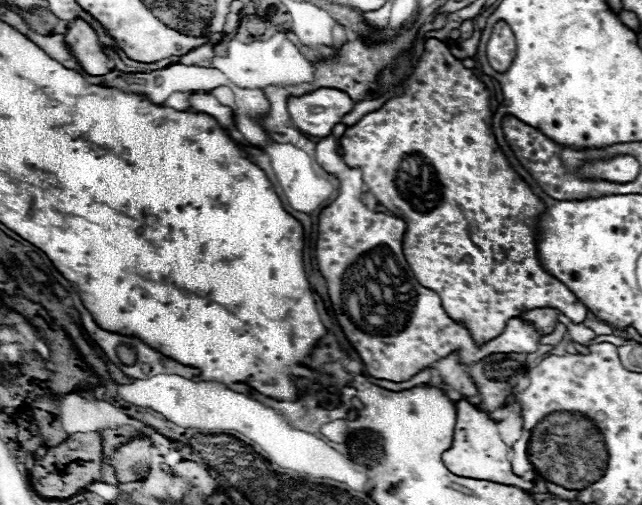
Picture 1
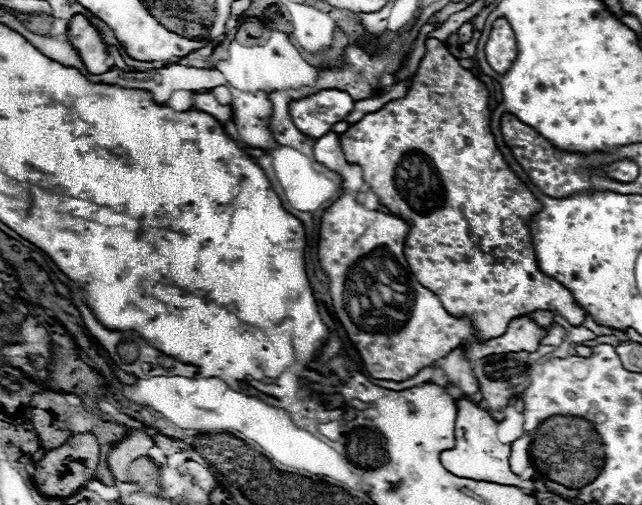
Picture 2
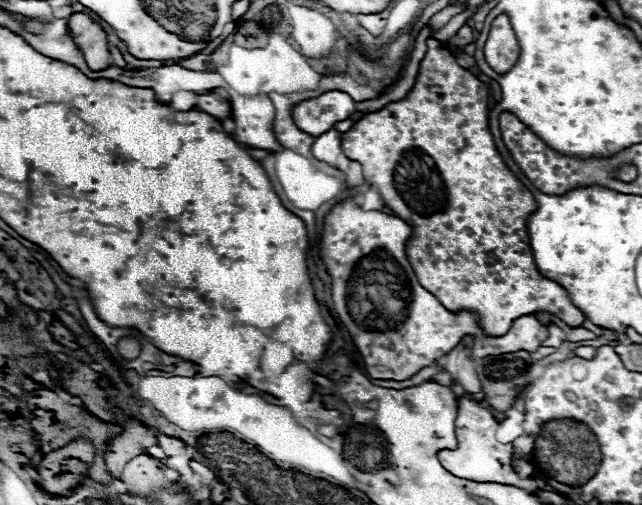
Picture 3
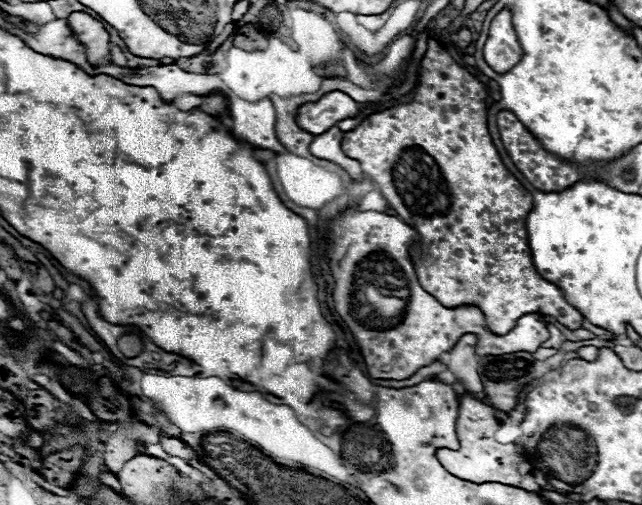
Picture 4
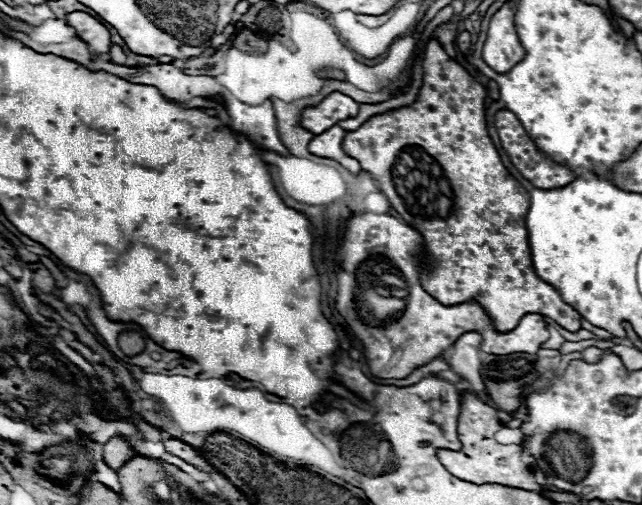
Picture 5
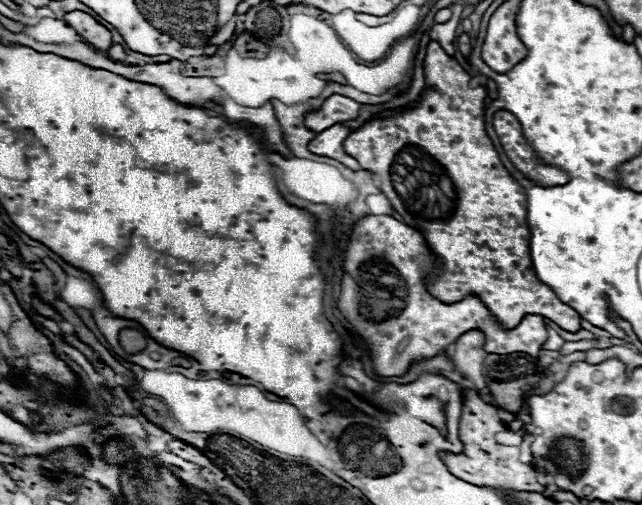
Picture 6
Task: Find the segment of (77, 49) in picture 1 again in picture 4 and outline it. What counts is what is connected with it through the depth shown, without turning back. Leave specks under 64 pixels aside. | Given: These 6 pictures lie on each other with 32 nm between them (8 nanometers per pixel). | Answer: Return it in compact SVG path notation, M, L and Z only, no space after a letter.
M72 12L68 16L68 26L72 28L74 38L86 48L86 58L92 66L108 62L106 58L110 56L110 40L108 32L98 20L84 12Z

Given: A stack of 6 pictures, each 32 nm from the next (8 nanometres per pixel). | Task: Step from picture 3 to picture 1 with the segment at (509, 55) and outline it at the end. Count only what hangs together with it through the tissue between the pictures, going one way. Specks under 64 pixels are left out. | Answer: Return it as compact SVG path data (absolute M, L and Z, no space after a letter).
M498 22L492 30L490 42L486 46L486 56L488 62L494 70L508 70L512 64L512 58L516 54L516 40L512 30L508 28L506 22Z

